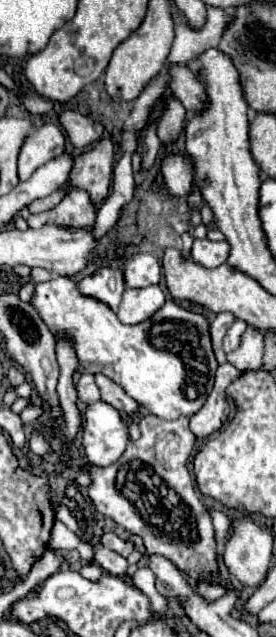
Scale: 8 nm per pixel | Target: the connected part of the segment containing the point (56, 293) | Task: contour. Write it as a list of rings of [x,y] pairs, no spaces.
[[[54,276],[50,282],[36,284],[32,304],[54,334],[74,340],[80,374],[106,374],[142,408],[162,420],[194,416],[212,392],[218,364],[210,344],[208,320],[202,314],[180,308],[174,300],[166,300],[146,322],[126,326],[106,304],[82,296],[68,276]]]

